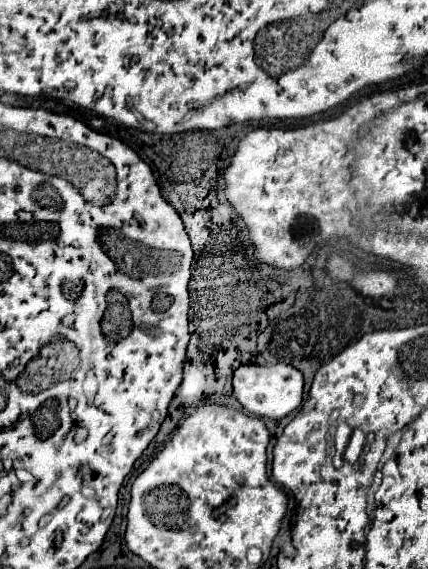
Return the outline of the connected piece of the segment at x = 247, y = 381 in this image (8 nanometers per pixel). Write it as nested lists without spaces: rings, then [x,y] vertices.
[[[285,363],[277,365],[241,365],[233,373],[233,395],[243,405],[245,411],[267,417],[267,419],[283,419],[293,409],[297,409],[303,401],[303,375]]]

